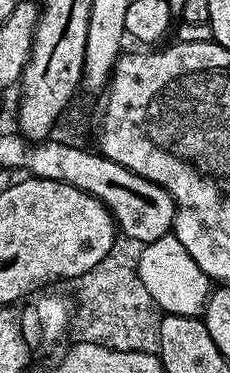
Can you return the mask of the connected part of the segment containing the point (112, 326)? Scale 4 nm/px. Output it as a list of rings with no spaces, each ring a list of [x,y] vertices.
[[[124,235],[115,237],[112,250],[108,252],[104,260],[97,263],[92,270],[88,270],[80,278],[78,286],[82,288],[82,300],[86,306],[86,324],[84,326],[83,339],[91,341],[94,346],[100,342],[122,348],[122,346],[140,346],[146,350],[154,350],[160,336],[160,322],[156,317],[162,314],[161,309],[155,304],[144,282],[138,274],[140,255],[146,244],[136,238],[128,238]]]

